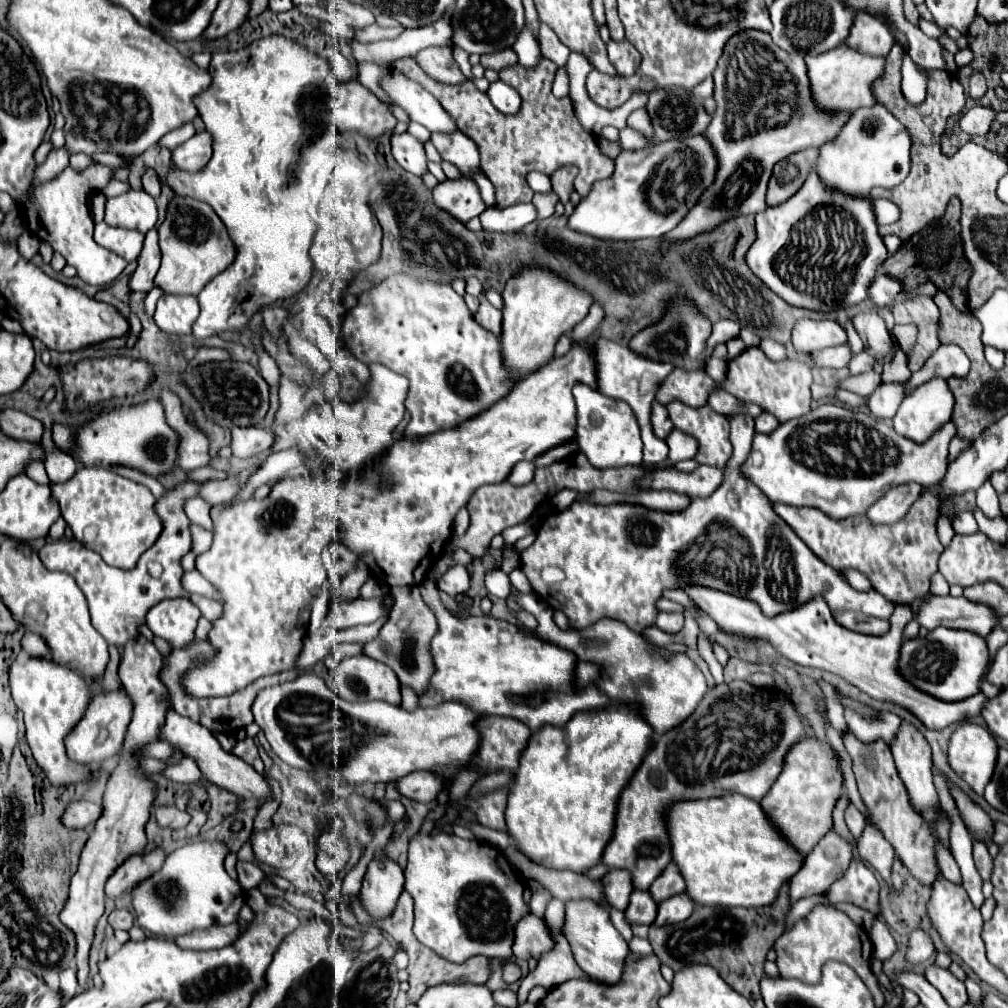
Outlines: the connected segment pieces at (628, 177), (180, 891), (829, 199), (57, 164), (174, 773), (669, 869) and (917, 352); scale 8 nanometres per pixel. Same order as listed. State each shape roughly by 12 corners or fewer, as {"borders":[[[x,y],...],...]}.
{"borders":[[[702,134],[622,150],[568,226],[660,238],[714,184]],[[192,842],[132,890],[138,924],[182,936],[232,924],[228,848]],[[810,172],[756,214],[752,272],[788,304],[864,302],[872,200]],[[56,148],[36,170],[34,182],[52,180],[68,166],[68,148]],[[190,756],[168,766],[168,780],[192,784],[204,780],[202,770]],[[674,862],[652,882],[656,902],[684,892],[684,880]],[[914,294],[892,306],[896,324],[914,324],[906,354],[910,372],[938,350],[940,310],[932,296]]]}

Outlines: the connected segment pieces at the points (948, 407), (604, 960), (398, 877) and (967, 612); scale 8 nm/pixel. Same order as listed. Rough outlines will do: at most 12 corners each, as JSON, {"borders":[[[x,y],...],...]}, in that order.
{"borders":[[[928,380],[904,398],[894,428],[924,442],[950,420],[954,394]],[[590,898],[564,902],[562,934],[586,976],[622,976],[628,944]],[[376,854],[360,900],[372,918],[388,916],[404,888],[402,868]],[[928,596],[916,620],[928,630],[988,636],[1000,618],[988,604]]]}

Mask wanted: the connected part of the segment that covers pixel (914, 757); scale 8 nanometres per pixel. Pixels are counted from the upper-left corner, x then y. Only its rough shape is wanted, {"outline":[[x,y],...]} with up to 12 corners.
{"outline":[[902,720],[890,744],[914,808],[934,820],[938,794],[924,734]]}

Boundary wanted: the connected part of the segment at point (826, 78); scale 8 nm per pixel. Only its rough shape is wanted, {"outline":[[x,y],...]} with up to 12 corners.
{"outline":[[838,46],[806,56],[824,110],[876,104],[884,58]]}

